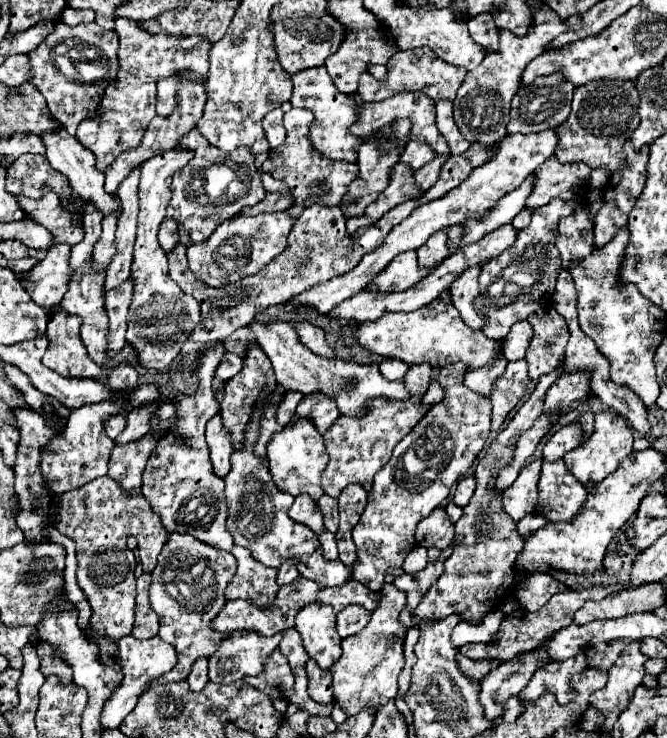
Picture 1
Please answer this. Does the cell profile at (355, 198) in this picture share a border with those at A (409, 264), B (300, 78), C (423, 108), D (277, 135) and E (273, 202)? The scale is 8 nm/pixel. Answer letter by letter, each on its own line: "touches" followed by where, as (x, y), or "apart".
A: apart
B: touches (357, 153)
C: touches (381, 149)
D: apart
E: apart

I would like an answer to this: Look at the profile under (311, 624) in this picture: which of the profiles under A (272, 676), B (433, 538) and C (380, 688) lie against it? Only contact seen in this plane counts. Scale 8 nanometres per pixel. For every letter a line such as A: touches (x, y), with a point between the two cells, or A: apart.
A: apart
B: apart
C: touches (340, 655)

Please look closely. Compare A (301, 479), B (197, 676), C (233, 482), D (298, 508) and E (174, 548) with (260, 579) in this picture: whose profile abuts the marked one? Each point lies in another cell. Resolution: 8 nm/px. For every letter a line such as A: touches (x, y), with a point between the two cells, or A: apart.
A: apart
B: apart
C: touches (254, 557)
D: apart
E: touches (233, 576)

